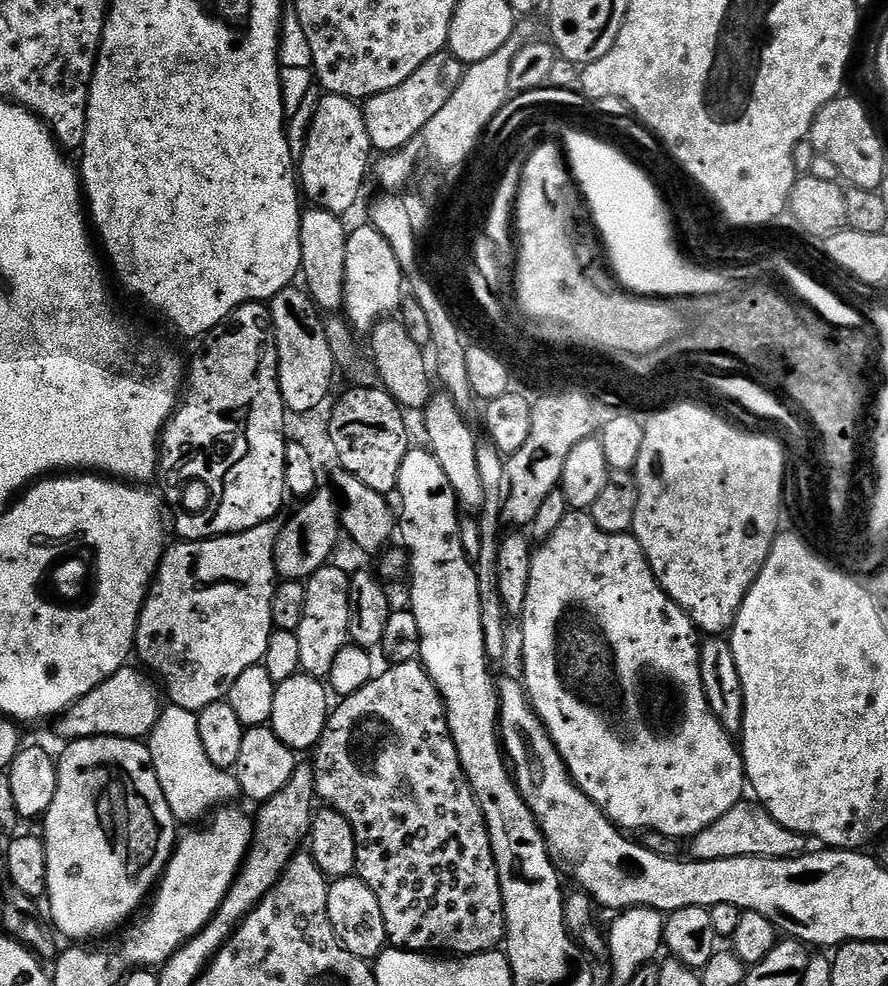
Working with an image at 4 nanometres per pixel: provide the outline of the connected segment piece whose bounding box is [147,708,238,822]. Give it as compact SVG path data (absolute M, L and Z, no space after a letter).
M181 708L161 711L147 741L148 753L152 755L152 769L162 786L162 794L166 794L166 802L180 822L203 821L213 810L231 801L228 799L238 792L235 775L223 768L216 768L214 762L206 758L206 750L202 750L198 738L196 717L197 713L184 712Z

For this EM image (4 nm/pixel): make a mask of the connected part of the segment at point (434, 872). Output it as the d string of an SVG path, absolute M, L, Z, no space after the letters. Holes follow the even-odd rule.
M419 659L405 664L393 664L385 667L385 672L373 675L362 690L343 697L340 705L333 707L330 719L320 743L314 749L314 771L316 773L316 790L321 801L327 802L336 811L341 812L352 823L356 832L356 866L355 871L364 880L366 886L378 898L385 923L387 943L393 948L402 948L405 952L423 952L425 954L455 954L473 956L479 952L491 952L504 944L504 903L502 890L496 873L496 856L492 853L492 843L488 837L488 823L484 820L484 809L476 801L466 774L460 765L458 750L452 741L448 729L448 715L444 709L444 699L434 686ZM428 724L436 724L432 733L427 732Z

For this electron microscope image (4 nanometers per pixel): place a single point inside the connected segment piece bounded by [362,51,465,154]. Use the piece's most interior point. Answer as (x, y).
(394, 118)

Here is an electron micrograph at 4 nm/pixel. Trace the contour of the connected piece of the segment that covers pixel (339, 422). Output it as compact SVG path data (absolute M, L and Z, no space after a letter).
M383 387L352 388L332 405L328 438L334 444L339 467L377 494L397 491L399 471L410 449L405 409Z

